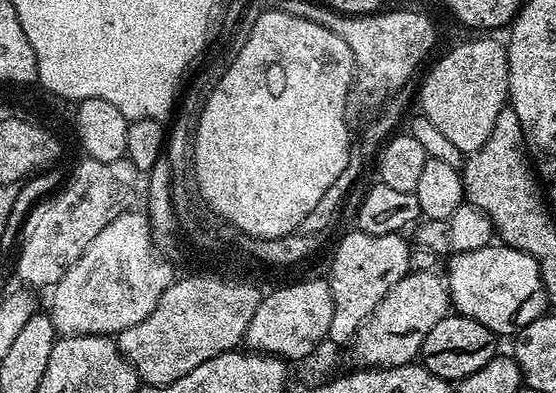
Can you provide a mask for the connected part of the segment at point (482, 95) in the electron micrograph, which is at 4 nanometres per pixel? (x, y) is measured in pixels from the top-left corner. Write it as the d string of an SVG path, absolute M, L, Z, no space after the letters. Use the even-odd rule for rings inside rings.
M474 36L471 42L454 46L430 71L422 82L420 112L440 128L451 144L456 144L463 155L475 154L492 133L492 124L507 105L508 60L506 47L494 36Z

